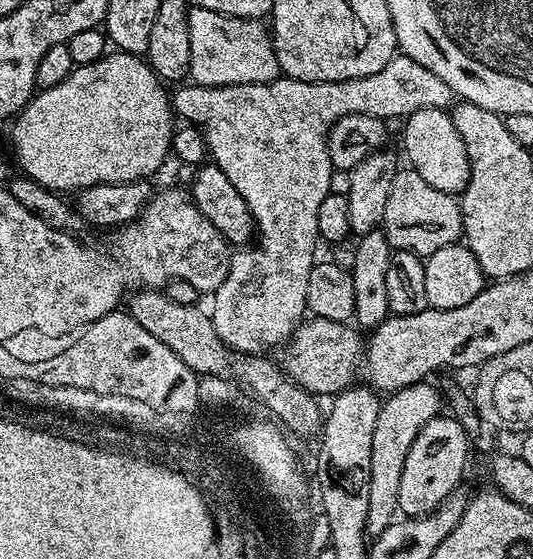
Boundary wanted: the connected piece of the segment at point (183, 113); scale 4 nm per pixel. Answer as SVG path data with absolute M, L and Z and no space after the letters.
M396 53L395 57L389 60L389 64L385 64L385 68L381 68L381 72L373 72L373 76L361 76L353 80L302 82L296 78L280 76L274 78L271 82L262 82L261 84L245 84L244 86L196 86L194 84L183 84L176 90L179 91L174 91L173 94L174 113L184 123L202 129L203 139L207 141L207 152L210 161L214 165L219 166L221 172L225 172L225 176L229 176L229 184L233 184L233 188L237 188L237 192L241 192L241 200L245 200L245 204L249 204L251 219L255 222L255 230L257 231L257 242L259 238L259 250L239 248L232 253L229 272L225 276L221 288L217 288L213 292L215 303L209 306L213 328L217 328L217 336L221 336L221 340L227 346L227 349L232 352L241 354L263 354L264 352L271 352L267 350L273 349L274 346L276 348L282 347L290 339L291 335L295 333L295 330L299 326L299 323L304 321L305 315L308 313L305 292L309 285L309 272L317 261L315 242L318 243L320 241L318 232L318 209L327 194L332 193L331 175L333 173L333 167L329 160L329 152L327 151L327 137L333 128L333 124L337 120L341 120L341 116L349 116L350 114L368 114L374 118L382 118L384 120L392 120L391 118L403 120L406 119L407 115L417 112L421 108L447 110L453 102L451 89L449 88L449 84L445 84L445 80L441 80L441 76L437 76L437 72L433 72L429 68L421 68L421 64L417 64L417 60L409 60L409 56Z

